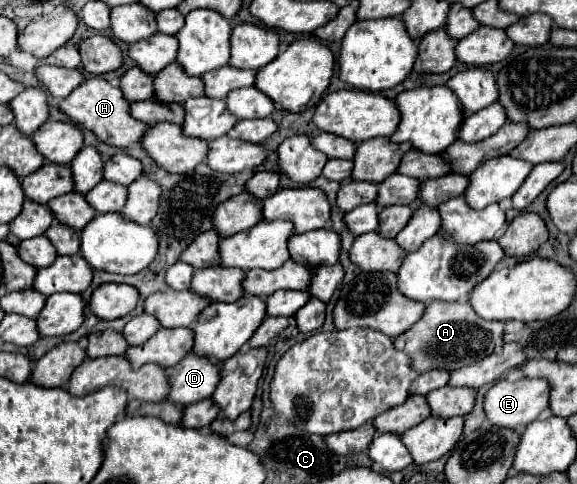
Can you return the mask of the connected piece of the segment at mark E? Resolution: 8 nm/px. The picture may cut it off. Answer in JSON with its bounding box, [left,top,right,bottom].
[484,377,548,431]

